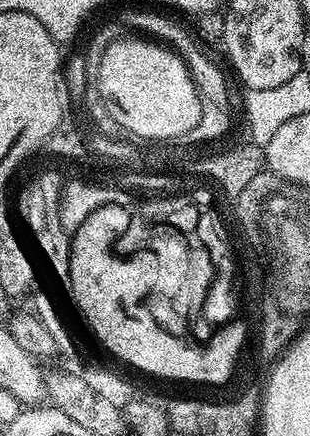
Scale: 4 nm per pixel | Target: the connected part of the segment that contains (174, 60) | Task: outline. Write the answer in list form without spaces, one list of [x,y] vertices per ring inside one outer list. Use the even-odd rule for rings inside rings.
[[[122,37],[113,41],[101,57],[97,76],[97,92],[103,98],[102,110],[115,123],[124,127],[128,136],[140,135],[148,141],[170,141],[173,137],[181,137],[189,133],[198,124],[205,103],[199,99],[200,88],[191,79],[187,66],[174,50],[146,38],[129,39]]]

